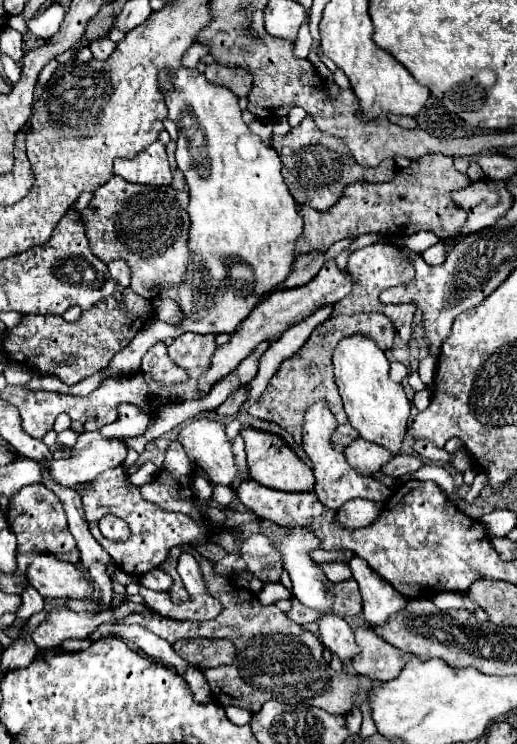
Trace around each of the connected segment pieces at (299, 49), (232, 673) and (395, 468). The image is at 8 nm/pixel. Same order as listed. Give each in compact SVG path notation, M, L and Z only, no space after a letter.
M307 18L305 24L303 24L301 30L299 30L297 40L295 40L295 54L297 54L299 58L307 58L311 46L313 46L313 38L311 38L311 34L309 34L309 18Z
M199 560L199 568L205 580L207 592L217 598L225 608L215 620L205 622L181 622L167 620L151 612L151 616L127 616L125 624L141 624L159 638L167 642L187 640L187 638L225 638L231 640L237 648L235 662L221 668L203 668L203 676L209 678L213 698L219 706L237 706L249 710L251 714L259 712L261 706L269 700L283 700L287 704L311 704L327 710L329 714L349 714L359 694L359 678L349 672L335 672L323 660L323 644L303 626L289 620L277 606L259 604L255 594L237 586L227 584L229 578L217 576L213 572L215 564L209 560Z
M399 454L395 458L391 458L387 464L383 464L381 472L387 474L387 476L393 476L393 478L399 478L399 476L405 476L405 474L411 474L415 470L421 468L421 460L415 458L415 456L407 456L407 454Z

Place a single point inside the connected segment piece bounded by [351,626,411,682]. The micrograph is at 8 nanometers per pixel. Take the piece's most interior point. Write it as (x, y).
(378, 660)

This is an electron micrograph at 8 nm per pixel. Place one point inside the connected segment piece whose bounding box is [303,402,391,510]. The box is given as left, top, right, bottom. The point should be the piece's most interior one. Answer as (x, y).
(336, 482)

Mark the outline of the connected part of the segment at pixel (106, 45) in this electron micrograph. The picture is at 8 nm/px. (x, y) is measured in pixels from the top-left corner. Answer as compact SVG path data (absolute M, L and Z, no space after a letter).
M101 38L101 40L95 40L95 42L91 42L89 44L89 48L91 48L91 52L93 52L93 58L97 58L97 60L103 60L103 58L107 58L107 56L111 56L111 52L115 50L115 42L111 42L109 38Z

